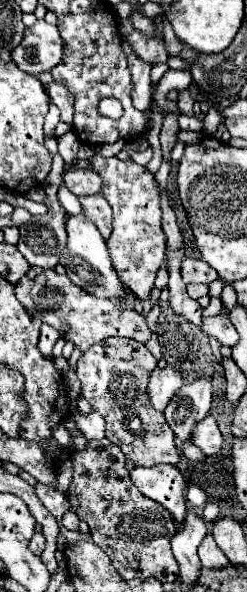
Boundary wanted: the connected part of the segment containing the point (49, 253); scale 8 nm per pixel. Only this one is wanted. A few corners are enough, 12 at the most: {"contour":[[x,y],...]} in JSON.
{"contour":[[63,160],[43,184],[45,216],[19,226],[19,252],[33,268],[55,268],[65,248]]}

